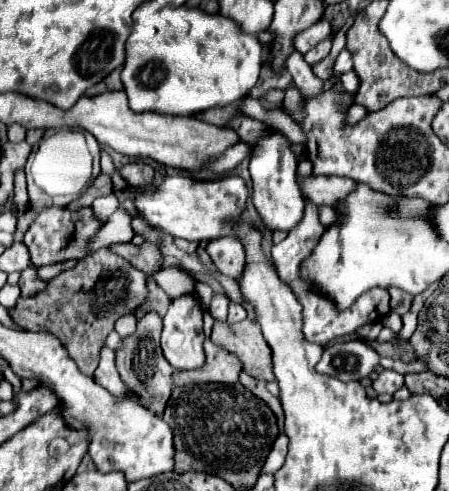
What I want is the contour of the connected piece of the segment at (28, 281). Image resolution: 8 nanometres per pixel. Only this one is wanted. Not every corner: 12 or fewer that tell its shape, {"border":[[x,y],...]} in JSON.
{"border":[[35,267],[21,273],[21,295],[35,295],[47,287]]}

